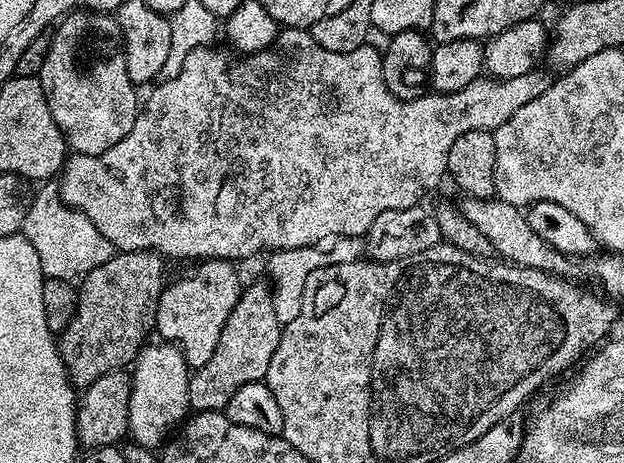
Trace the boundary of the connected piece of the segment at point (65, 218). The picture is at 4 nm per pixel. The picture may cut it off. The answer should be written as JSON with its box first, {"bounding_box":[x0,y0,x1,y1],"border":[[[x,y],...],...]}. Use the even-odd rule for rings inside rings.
{"bounding_box":[22,193,114,283],"border":[[[37,193],[30,204],[30,212],[26,212],[26,224],[22,231],[24,238],[34,244],[34,252],[38,252],[38,260],[42,264],[42,272],[45,278],[57,278],[75,283],[77,280],[83,280],[95,266],[106,264],[114,253],[114,247],[98,228],[80,210],[75,210],[73,206],[67,206],[59,196],[59,193],[52,194]]]}

